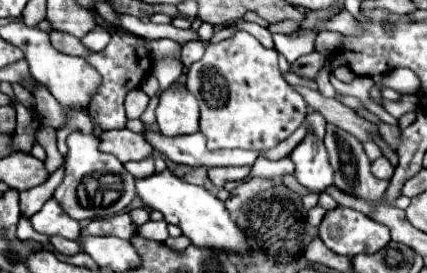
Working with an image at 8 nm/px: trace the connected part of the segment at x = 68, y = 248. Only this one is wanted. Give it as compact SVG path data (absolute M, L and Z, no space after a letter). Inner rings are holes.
M51 237L51 243L63 255L77 255L79 253L77 241L69 241L69 239L63 239L63 237Z

